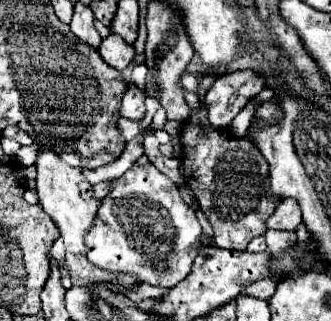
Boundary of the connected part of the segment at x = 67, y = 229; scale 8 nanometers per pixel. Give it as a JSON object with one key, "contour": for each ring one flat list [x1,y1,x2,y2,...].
{"contour":[[40,147,38,149,38,157,36,157,36,191,40,197,40,205,42,209,52,217,52,221,56,223,56,227,60,229,64,243,66,243,66,263,70,265,70,277,72,277,72,285,88,285,88,283,102,283,102,281,110,281,114,285,120,287,136,287,138,281,130,275,110,275,102,269,90,267,90,263,86,261,86,245,84,245,84,235,86,231,92,227,94,215,98,211,98,201,92,195,92,185,88,181,82,179,80,169,74,169,70,165,66,165,58,153,54,153,52,149]]}

